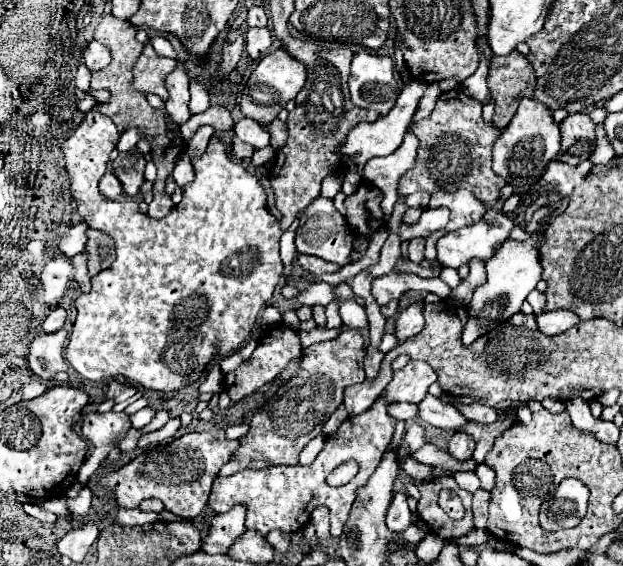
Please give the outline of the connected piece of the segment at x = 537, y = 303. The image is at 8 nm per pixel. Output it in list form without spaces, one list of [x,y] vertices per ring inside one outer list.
[[[535,289],[528,295],[526,300],[531,304],[534,314],[538,315],[543,312],[546,303],[544,293],[541,293]]]

